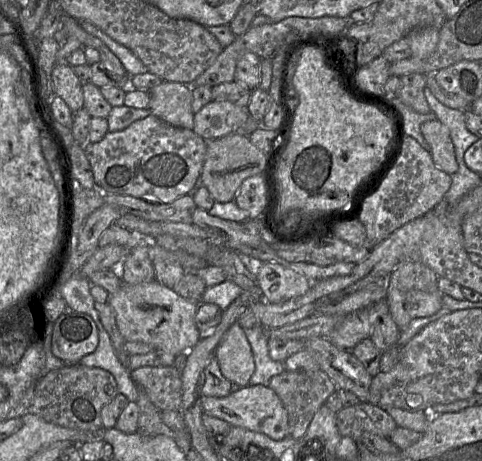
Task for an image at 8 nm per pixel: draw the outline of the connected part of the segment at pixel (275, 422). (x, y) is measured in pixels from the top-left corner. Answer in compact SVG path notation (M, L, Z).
M247 385L226 397L202 397L202 410L232 427L262 433L275 441L285 439L288 434L287 411L277 394L268 386Z

